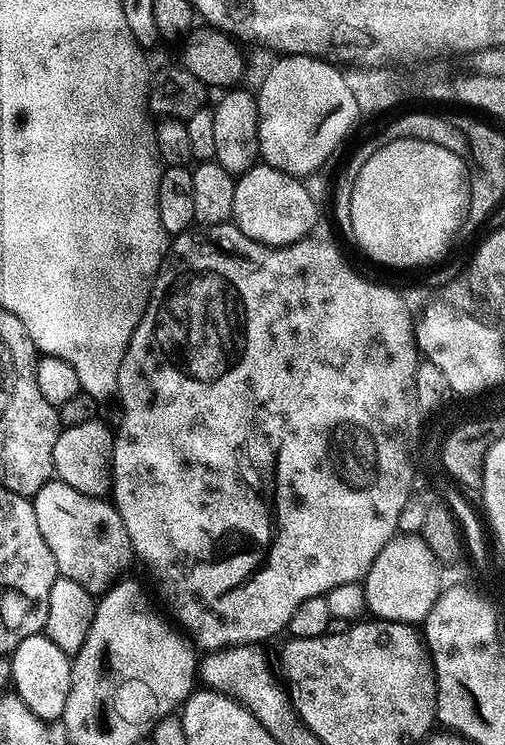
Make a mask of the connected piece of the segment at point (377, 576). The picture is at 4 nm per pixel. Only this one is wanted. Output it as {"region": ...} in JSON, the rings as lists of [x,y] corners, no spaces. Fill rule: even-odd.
{"region":[[[397,534],[374,558],[370,570],[362,581],[366,590],[368,612],[377,620],[389,620],[399,624],[419,625],[430,614],[434,602],[440,596],[442,565],[426,546],[423,535]]]}

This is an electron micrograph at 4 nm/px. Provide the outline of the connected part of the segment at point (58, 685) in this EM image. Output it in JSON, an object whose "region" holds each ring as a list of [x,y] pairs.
{"region":[[[37,634],[30,638],[22,638],[22,642],[18,642],[16,649],[10,653],[10,659],[10,684],[14,689],[14,695],[40,720],[59,721],[64,715],[66,698],[70,694],[73,657],[58,650],[58,646],[54,646],[54,642],[50,642],[48,636]]]}

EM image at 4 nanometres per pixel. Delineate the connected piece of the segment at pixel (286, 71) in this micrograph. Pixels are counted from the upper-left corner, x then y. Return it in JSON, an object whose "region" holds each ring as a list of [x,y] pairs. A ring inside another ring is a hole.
{"region":[[[285,55],[268,73],[260,84],[256,96],[258,110],[258,138],[260,139],[259,159],[272,168],[277,168],[287,176],[303,178],[319,173],[323,164],[336,152],[336,147],[348,136],[348,131],[356,124],[356,111],[360,104],[337,65],[318,60],[315,56]]]}

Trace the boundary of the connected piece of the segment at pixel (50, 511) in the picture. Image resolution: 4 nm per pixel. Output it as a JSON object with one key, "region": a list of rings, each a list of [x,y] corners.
{"region":[[[55,478],[45,482],[42,490],[31,497],[34,518],[38,518],[38,530],[54,554],[59,575],[78,582],[82,590],[103,594],[125,575],[128,563],[134,560],[130,534],[122,526],[122,518],[115,504],[98,496],[78,494],[74,486]]]}

